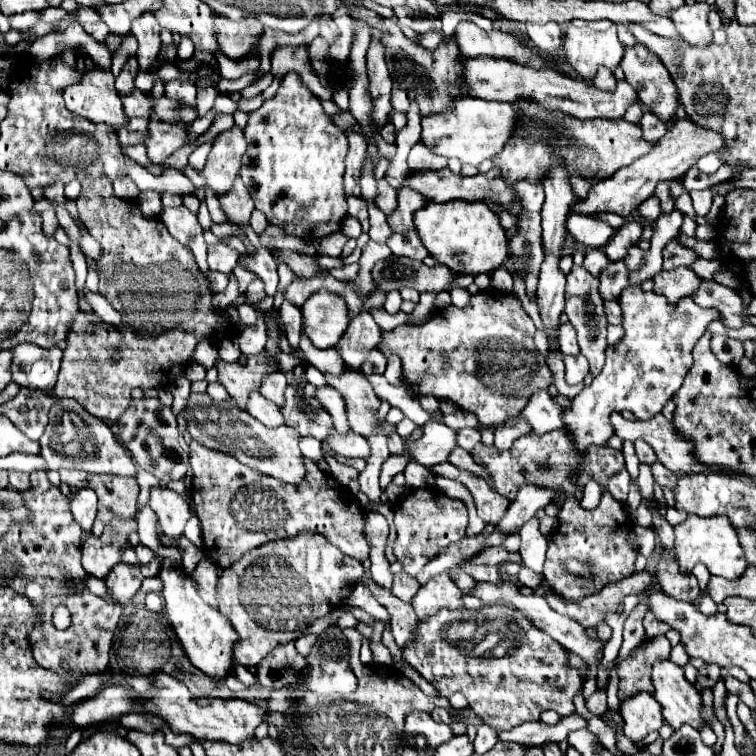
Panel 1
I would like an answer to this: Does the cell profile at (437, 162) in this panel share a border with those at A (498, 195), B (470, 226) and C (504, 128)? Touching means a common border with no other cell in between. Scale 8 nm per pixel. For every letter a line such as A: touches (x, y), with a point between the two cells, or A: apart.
A: touches (428, 170)
B: apart
C: touches (433, 150)

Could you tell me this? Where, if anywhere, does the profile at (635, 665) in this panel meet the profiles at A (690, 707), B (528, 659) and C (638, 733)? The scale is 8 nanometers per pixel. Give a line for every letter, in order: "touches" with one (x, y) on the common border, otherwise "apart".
A: touches (652, 670)
B: apart
C: touches (637, 693)

